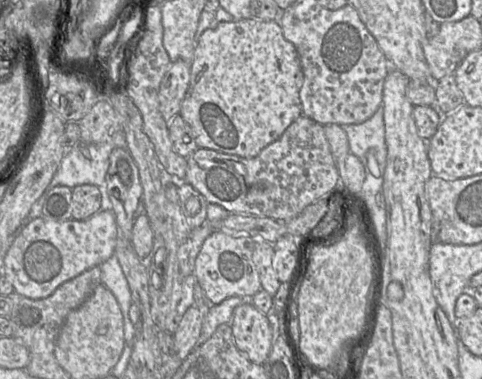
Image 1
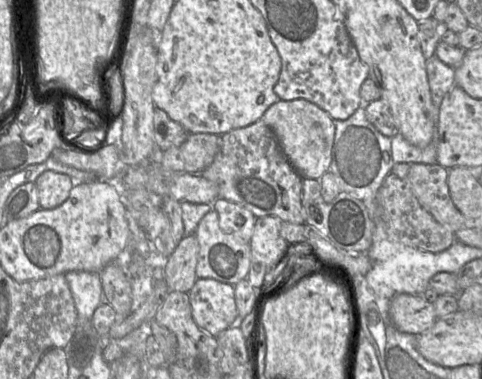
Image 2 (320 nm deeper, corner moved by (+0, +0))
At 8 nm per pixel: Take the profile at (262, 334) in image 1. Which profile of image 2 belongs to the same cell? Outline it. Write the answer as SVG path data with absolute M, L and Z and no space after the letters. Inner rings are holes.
M198 278L188 297L195 323L209 335L216 337L237 323L234 285Z

